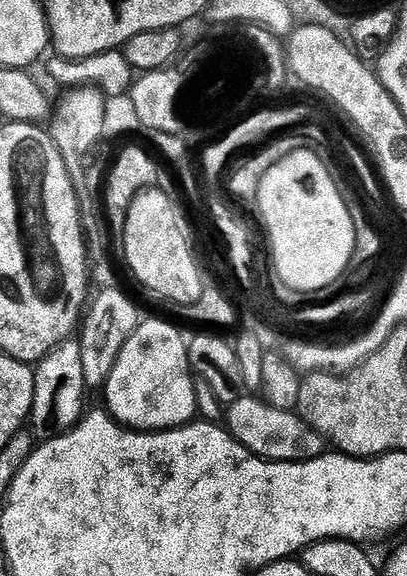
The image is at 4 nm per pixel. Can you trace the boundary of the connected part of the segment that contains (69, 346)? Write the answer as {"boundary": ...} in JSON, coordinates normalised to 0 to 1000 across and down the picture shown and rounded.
{"boundary":[[[167,589],[147,595],[120,618],[84,635],[84,644],[86,677],[71,726],[74,750],[96,762],[143,759],[147,752],[162,752],[182,738],[192,738],[209,722],[204,688],[219,681],[219,670],[199,637],[192,590]]]}

